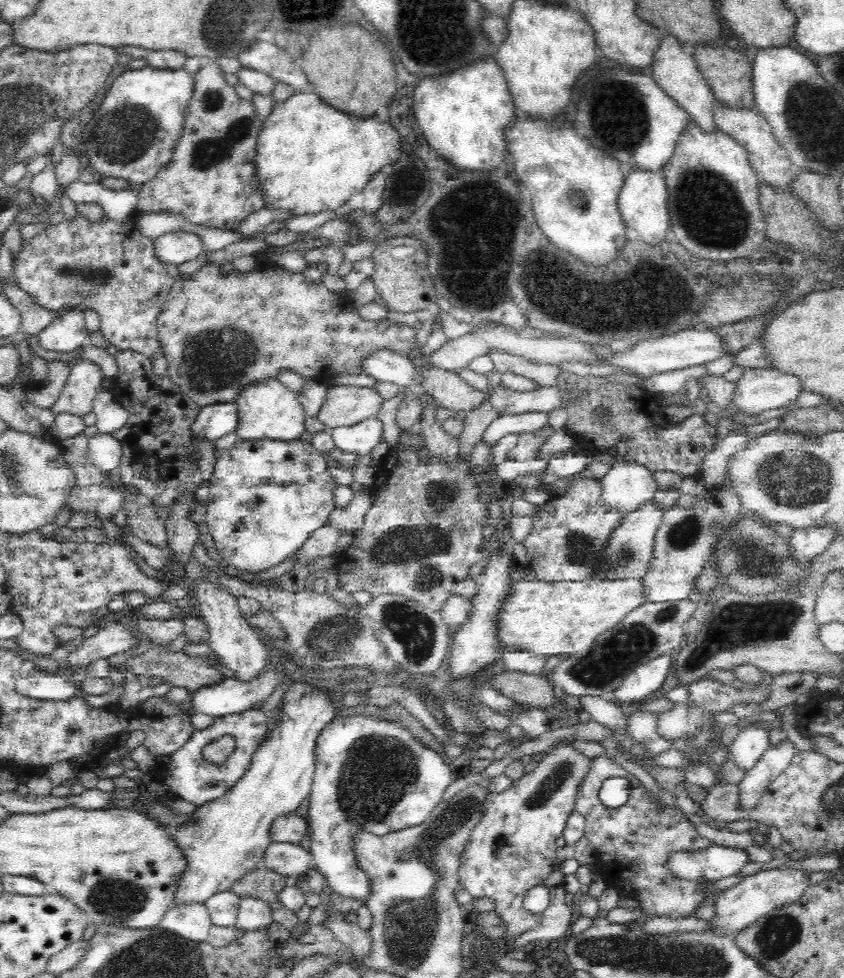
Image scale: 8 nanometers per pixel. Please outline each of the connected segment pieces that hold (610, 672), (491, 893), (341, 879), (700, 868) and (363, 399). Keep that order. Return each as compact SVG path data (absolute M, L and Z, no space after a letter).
M689 599L648 601L632 610L630 614L626 614L620 624L600 634L590 649L563 659L552 669L548 680L570 696L607 697L639 664L644 664L657 656L674 655L684 643L684 623L696 612L696 608L698 602Z
M564 740L562 744L550 747L546 756L539 760L536 769L515 780L504 792L488 794L484 814L480 822L474 826L462 853L459 885L466 889L473 899L492 898L496 902L494 912L506 923L506 934L500 938L505 945L532 928L541 919L541 916L525 911L524 896L532 887L544 885L545 880L550 878L550 874L558 869L557 841L563 836L568 816L576 811L578 786L584 782L584 778L592 770L593 758L584 754L584 751L576 749L572 743L571 740Z
M354 714L348 717L336 717L322 732L320 732L316 740L316 766L313 774L311 789L307 796L310 806L308 808L308 824L310 824L310 857L312 857L312 866L318 867L320 873L324 875L325 882L328 882L328 886L332 888L337 896L356 900L362 905L367 906L370 898L372 897L372 884L370 878L365 874L365 871L360 867L358 860L356 859L356 835L361 833L370 833L378 838L383 838L386 834L400 832L406 828L412 828L418 826L421 822L426 820L426 817L438 806L438 803L442 800L442 796L446 787L454 779L453 774L450 772L448 764L444 762L442 756L428 748L419 739L414 738L412 734L402 728L398 722L392 722L392 720L376 720L372 716L366 716L366 714Z
M712 844L704 853L671 855L669 866L679 878L718 881L737 875L750 862L746 850Z
M333 386L327 390L327 398L321 407L319 419L329 430L340 426L354 426L375 416L385 400L376 388L358 386Z

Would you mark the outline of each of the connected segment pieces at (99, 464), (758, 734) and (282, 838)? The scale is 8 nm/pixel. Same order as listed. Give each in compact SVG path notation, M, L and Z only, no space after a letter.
M98 433L88 440L88 458L104 474L119 468L122 460L120 442L108 433Z
M752 722L747 727L744 727L742 732L736 734L736 738L731 744L730 753L734 757L734 761L750 770L756 761L764 754L770 743L770 733L768 729L764 729L762 725L756 725Z
M295 813L276 815L268 827L268 836L274 843L300 846L306 834L308 834L306 819Z

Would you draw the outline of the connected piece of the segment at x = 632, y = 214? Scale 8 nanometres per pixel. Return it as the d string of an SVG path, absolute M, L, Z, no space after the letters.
M636 165L624 167L623 181L617 190L616 204L623 225L627 229L626 239L642 239L644 242L658 242L670 237L667 215L667 190L661 169L652 171Z

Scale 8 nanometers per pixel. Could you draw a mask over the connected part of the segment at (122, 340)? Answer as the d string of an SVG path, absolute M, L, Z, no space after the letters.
M79 212L70 220L64 219L42 230L21 246L20 252L13 258L14 278L18 286L48 312L64 312L68 308L77 308L83 312L94 310L100 316L100 328L108 344L114 344L121 351L134 350L152 361L163 355L157 337L157 320L175 282L168 275L165 265L156 260L153 241L140 232L137 218L114 221L114 218L104 216L90 221L90 217Z

